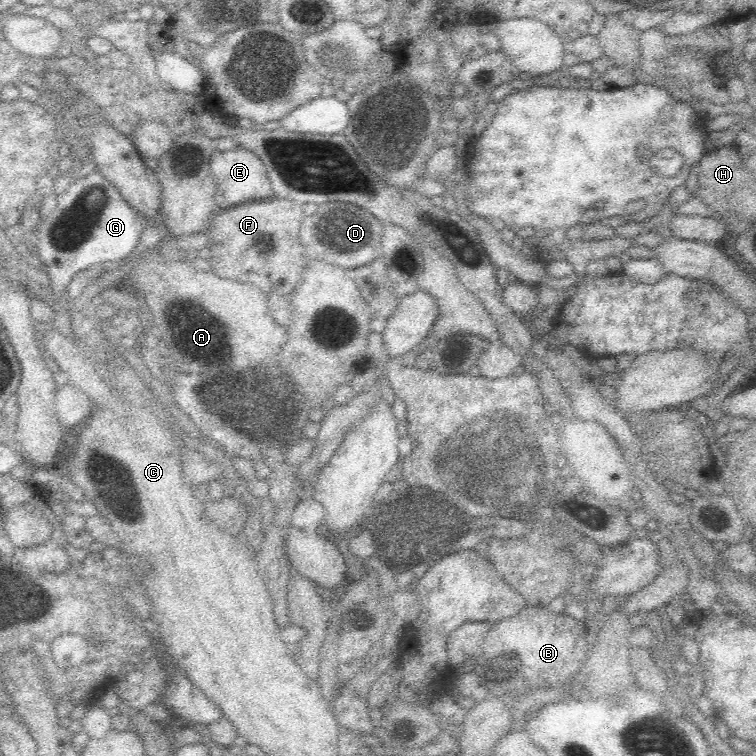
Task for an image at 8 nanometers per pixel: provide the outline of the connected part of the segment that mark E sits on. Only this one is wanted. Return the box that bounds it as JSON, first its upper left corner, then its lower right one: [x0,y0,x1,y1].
[210,148,270,208]

